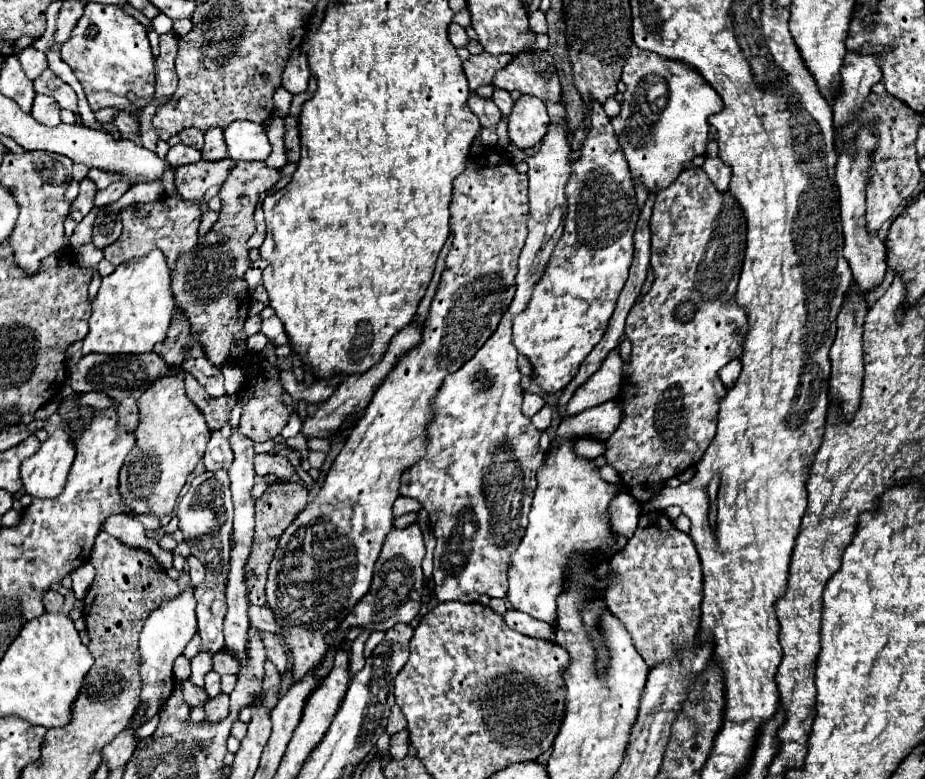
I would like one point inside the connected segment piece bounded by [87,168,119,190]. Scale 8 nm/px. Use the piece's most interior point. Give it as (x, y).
(101, 179)

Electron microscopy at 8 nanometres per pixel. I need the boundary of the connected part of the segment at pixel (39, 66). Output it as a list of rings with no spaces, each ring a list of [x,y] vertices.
[[[27,46],[21,52],[19,62],[21,62],[21,66],[23,66],[23,70],[25,70],[29,80],[37,80],[43,74],[43,70],[47,70],[47,56],[45,56],[45,52],[39,52],[39,50],[31,48],[31,46]]]

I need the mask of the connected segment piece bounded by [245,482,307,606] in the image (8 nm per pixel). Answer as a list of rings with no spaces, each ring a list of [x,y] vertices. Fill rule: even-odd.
[[[275,482],[265,490],[261,498],[255,500],[255,538],[245,564],[245,586],[249,590],[247,594],[249,602],[257,606],[265,606],[265,580],[267,580],[269,562],[277,548],[277,540],[281,532],[305,506],[307,506],[307,488],[301,482]]]

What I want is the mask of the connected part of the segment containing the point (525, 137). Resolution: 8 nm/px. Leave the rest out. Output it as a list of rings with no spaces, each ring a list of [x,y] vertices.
[[[521,96],[507,118],[509,140],[521,150],[527,150],[543,140],[549,128],[549,114],[541,100],[533,96]]]

